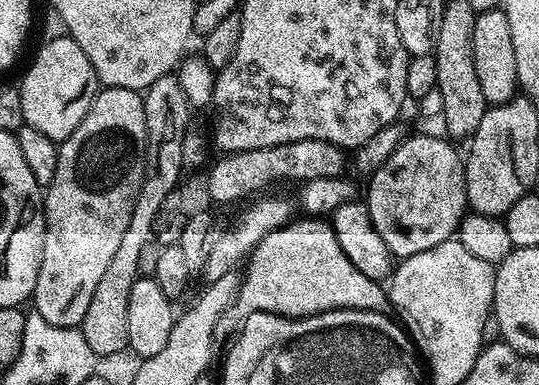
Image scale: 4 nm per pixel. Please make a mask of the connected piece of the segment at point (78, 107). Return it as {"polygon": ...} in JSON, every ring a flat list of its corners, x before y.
{"polygon":[[52,38,36,54,36,59,24,74,24,83,18,86,22,96,22,112,27,125,38,128,50,140,62,143,82,124,90,104,98,93,98,79,86,52,78,48,73,38]]}

